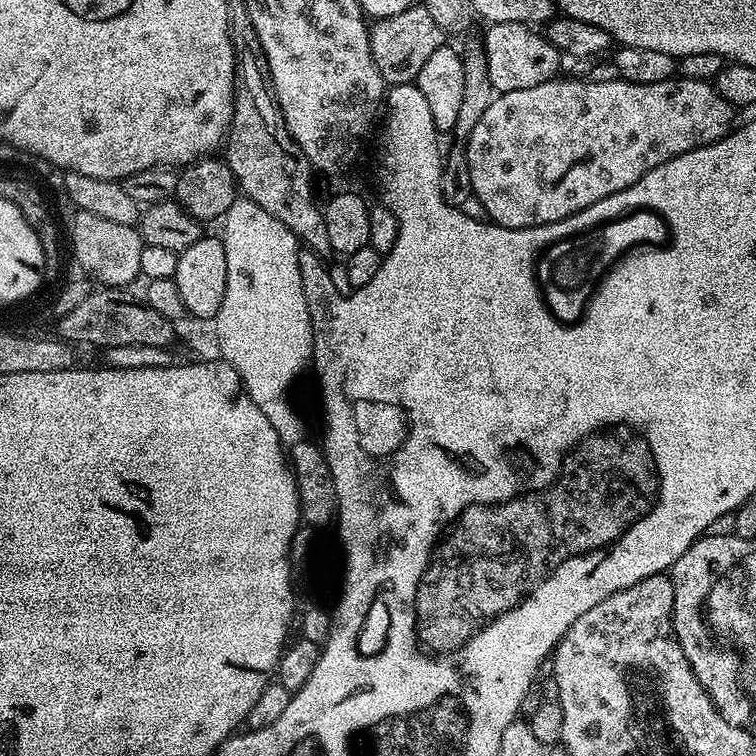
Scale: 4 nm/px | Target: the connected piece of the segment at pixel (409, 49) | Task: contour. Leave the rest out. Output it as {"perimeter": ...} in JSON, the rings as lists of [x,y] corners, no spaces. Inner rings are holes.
{"perimeter":[[[414,2],[402,14],[387,16],[376,20],[369,27],[370,54],[374,58],[374,66],[378,66],[378,74],[382,74],[385,85],[410,84],[422,70],[426,58],[434,54],[434,50],[442,47],[446,33],[434,26],[434,18],[418,2]]]}

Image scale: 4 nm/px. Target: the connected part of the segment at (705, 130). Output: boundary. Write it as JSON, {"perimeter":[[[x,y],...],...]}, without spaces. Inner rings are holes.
{"perimeter":[[[557,78],[555,80],[547,80],[542,82],[542,86],[530,86],[530,90],[514,90],[513,92],[501,92],[490,102],[490,106],[486,106],[486,110],[482,114],[482,118],[478,118],[478,122],[472,126],[471,132],[467,133],[468,140],[468,160],[466,159],[466,167],[470,174],[470,182],[472,183],[472,195],[475,203],[480,203],[484,207],[483,215],[487,217],[493,224],[500,224],[503,228],[537,228],[543,224],[553,224],[559,220],[570,218],[574,214],[578,214],[582,210],[586,210],[590,206],[594,206],[594,202],[602,202],[602,198],[606,198],[610,194],[618,194],[622,190],[626,190],[630,186],[634,186],[634,182],[638,182],[638,178],[642,178],[650,170],[654,170],[654,166],[662,166],[662,162],[670,162],[670,158],[678,158],[682,154],[686,154],[690,150],[698,150],[702,146],[710,146],[714,142],[718,142],[723,136],[727,136],[733,131],[732,115],[734,109],[730,102],[726,102],[726,98],[722,98],[722,94],[718,94],[715,83],[706,80],[690,80],[685,78],[673,78],[666,82],[654,82],[653,84],[634,84],[627,79],[624,80],[600,80],[597,84],[579,84],[576,80],[564,80],[565,78]]]}

